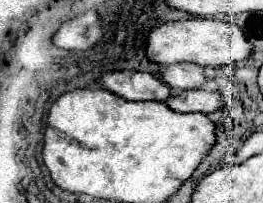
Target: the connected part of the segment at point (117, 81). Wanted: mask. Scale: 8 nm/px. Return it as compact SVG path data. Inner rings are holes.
M111 71L101 75L99 85L129 101L165 101L169 87L151 73Z

